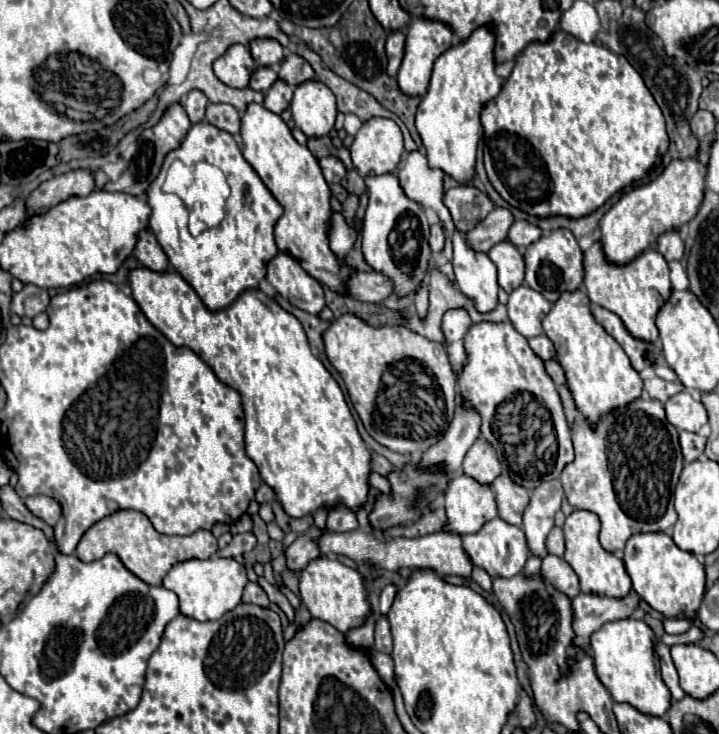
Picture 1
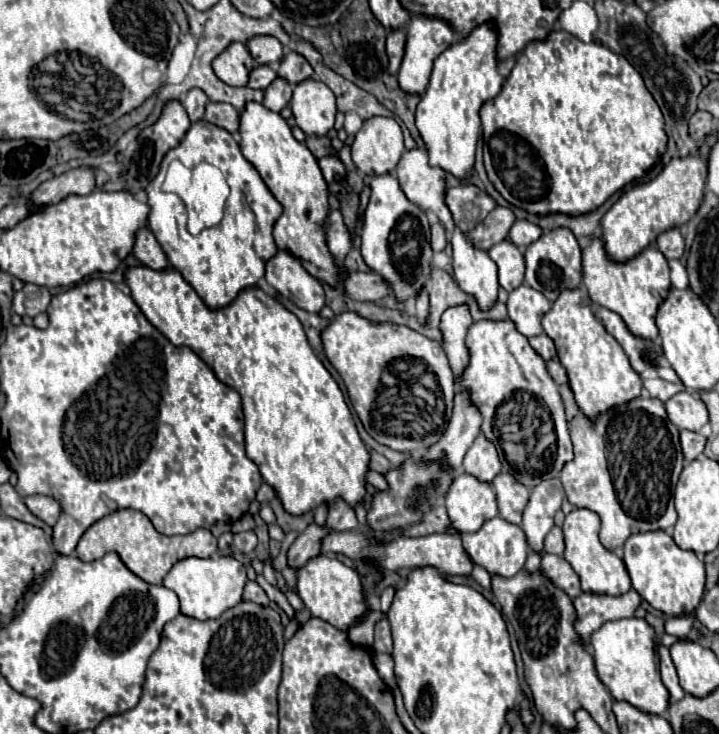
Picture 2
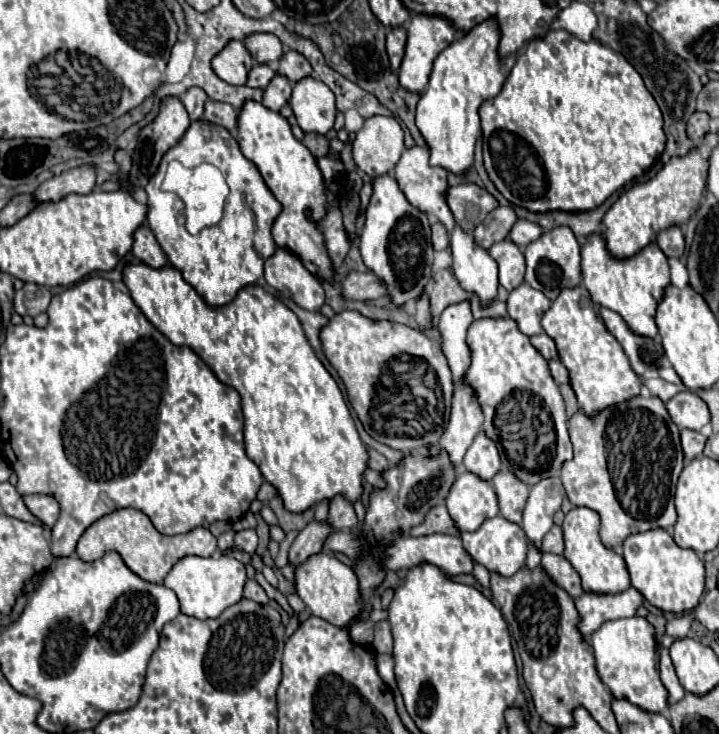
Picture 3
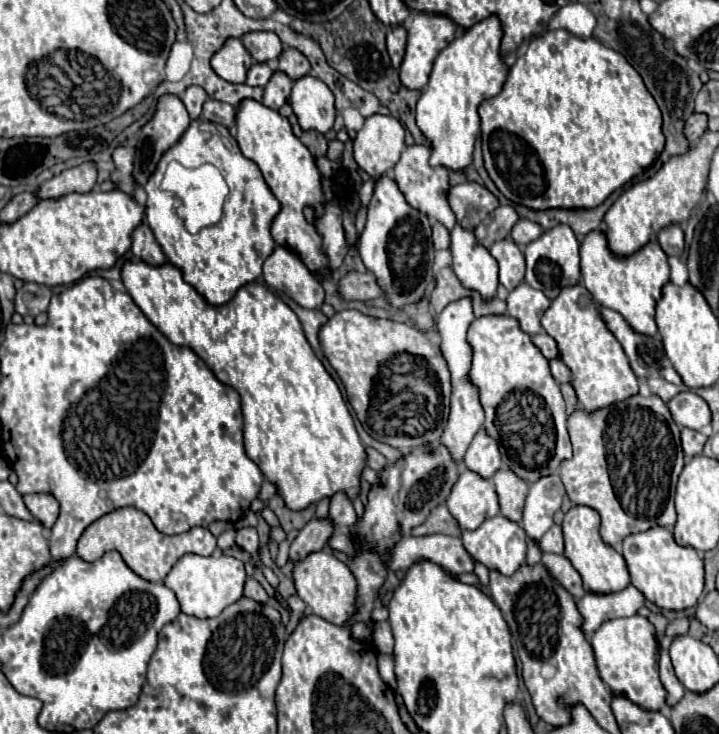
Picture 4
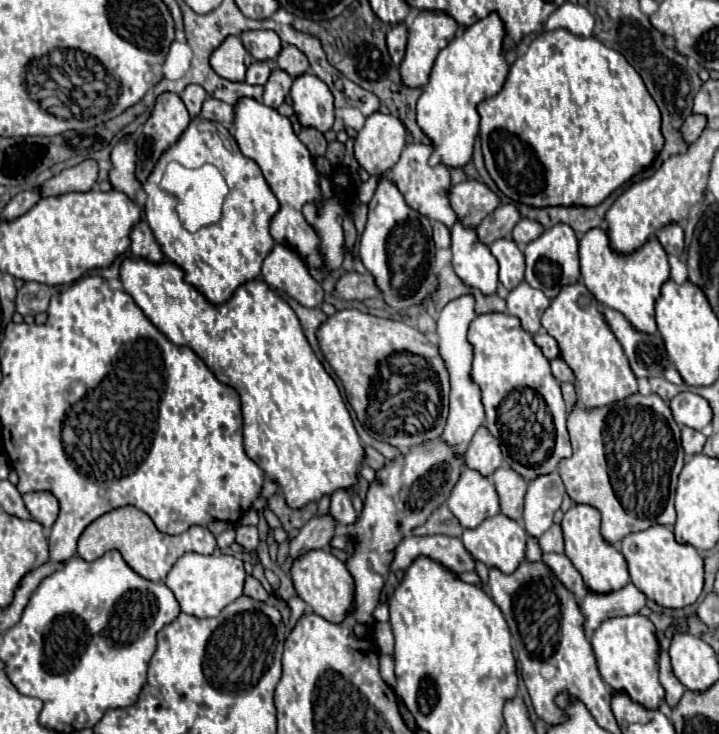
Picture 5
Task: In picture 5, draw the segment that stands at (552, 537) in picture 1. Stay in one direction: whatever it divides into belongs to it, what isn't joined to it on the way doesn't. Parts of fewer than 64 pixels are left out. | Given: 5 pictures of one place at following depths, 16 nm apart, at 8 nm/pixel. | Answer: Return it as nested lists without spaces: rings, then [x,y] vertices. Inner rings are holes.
[[[552,524],[544,536],[540,536],[540,550],[542,552],[564,552],[564,538],[562,538],[562,528],[558,524]]]

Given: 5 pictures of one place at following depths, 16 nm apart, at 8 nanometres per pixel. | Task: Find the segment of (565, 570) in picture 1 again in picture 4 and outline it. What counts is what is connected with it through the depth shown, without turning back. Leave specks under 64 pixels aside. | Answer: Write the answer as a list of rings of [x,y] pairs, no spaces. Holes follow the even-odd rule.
[[[542,554],[542,562],[552,572],[552,576],[556,576],[556,580],[560,580],[560,584],[564,584],[568,592],[572,592],[572,596],[580,600],[586,594],[580,574],[564,554]]]

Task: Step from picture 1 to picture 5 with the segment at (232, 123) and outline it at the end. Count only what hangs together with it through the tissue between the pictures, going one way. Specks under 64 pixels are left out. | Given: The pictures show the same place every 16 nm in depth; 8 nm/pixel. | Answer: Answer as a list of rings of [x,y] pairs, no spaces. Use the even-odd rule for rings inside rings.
[[[206,98],[204,104],[202,104],[202,110],[200,110],[200,116],[206,118],[206,120],[214,120],[214,122],[232,122],[234,118],[234,108],[230,104],[224,104],[222,100],[216,100],[216,98]]]

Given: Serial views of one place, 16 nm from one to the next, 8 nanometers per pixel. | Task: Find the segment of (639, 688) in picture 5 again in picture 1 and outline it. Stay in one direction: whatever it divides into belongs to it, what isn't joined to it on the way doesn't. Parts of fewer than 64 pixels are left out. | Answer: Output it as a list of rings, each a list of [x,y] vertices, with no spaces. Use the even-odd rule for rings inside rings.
[[[624,618],[604,624],[590,638],[592,658],[600,682],[608,688],[616,702],[628,702],[644,714],[664,716],[670,708],[670,692],[660,676],[654,650],[654,632],[644,620]]]

